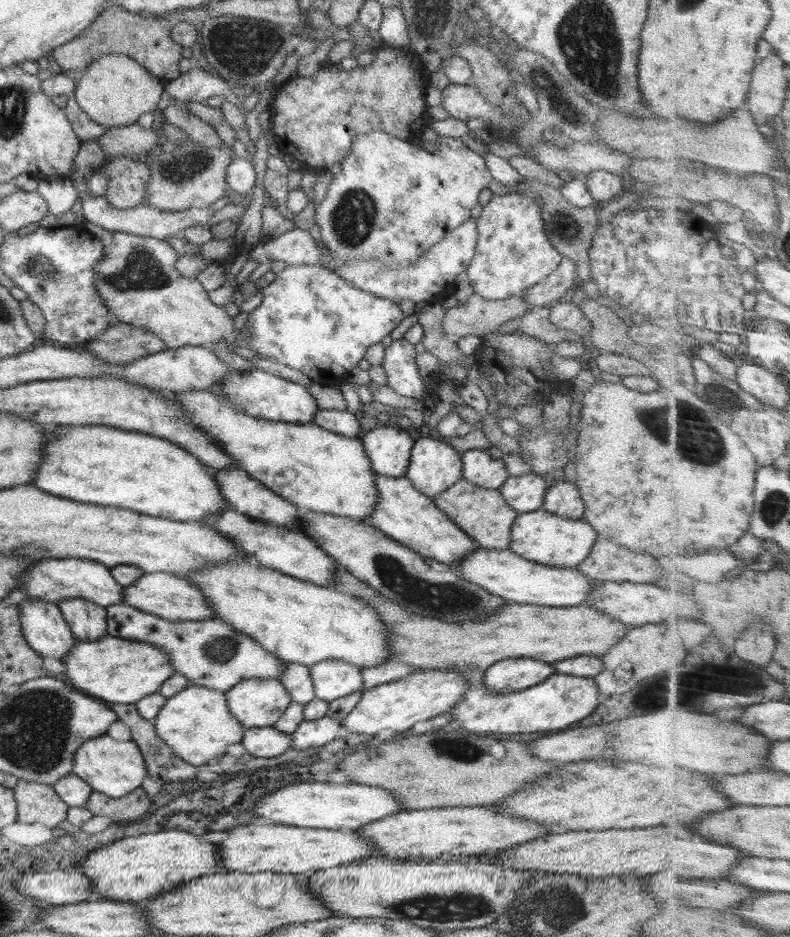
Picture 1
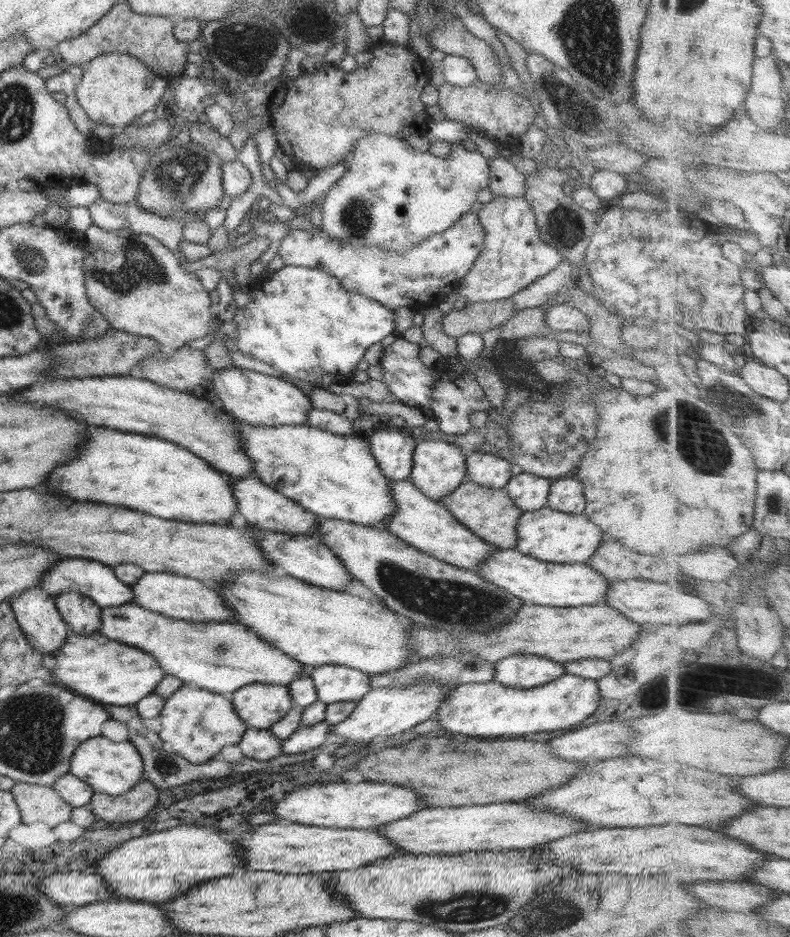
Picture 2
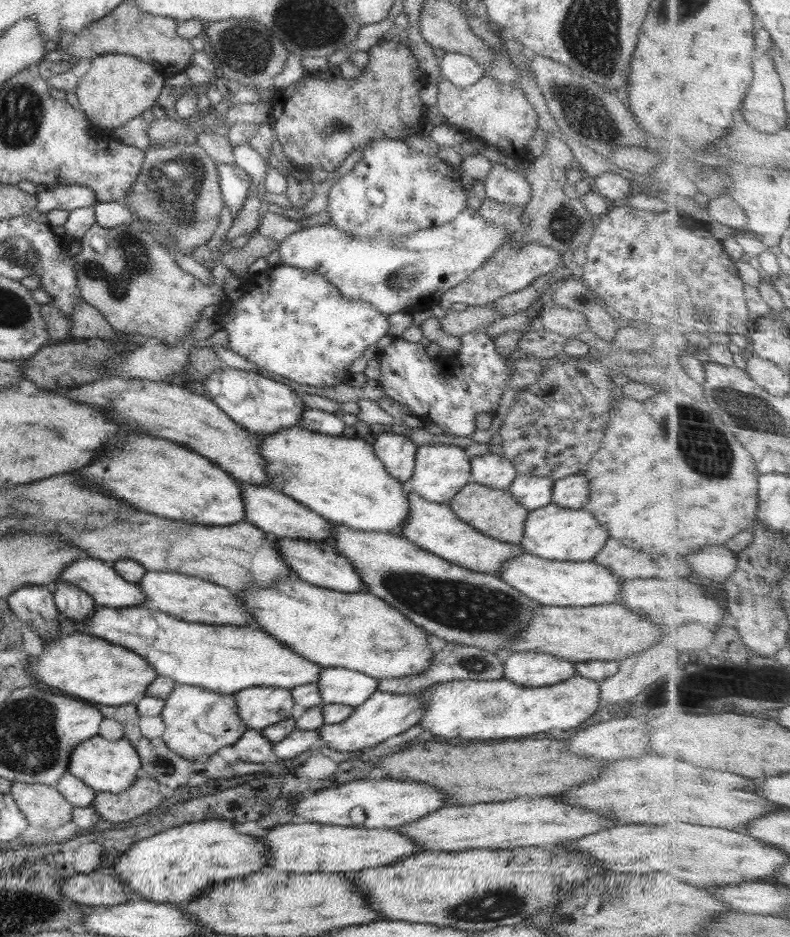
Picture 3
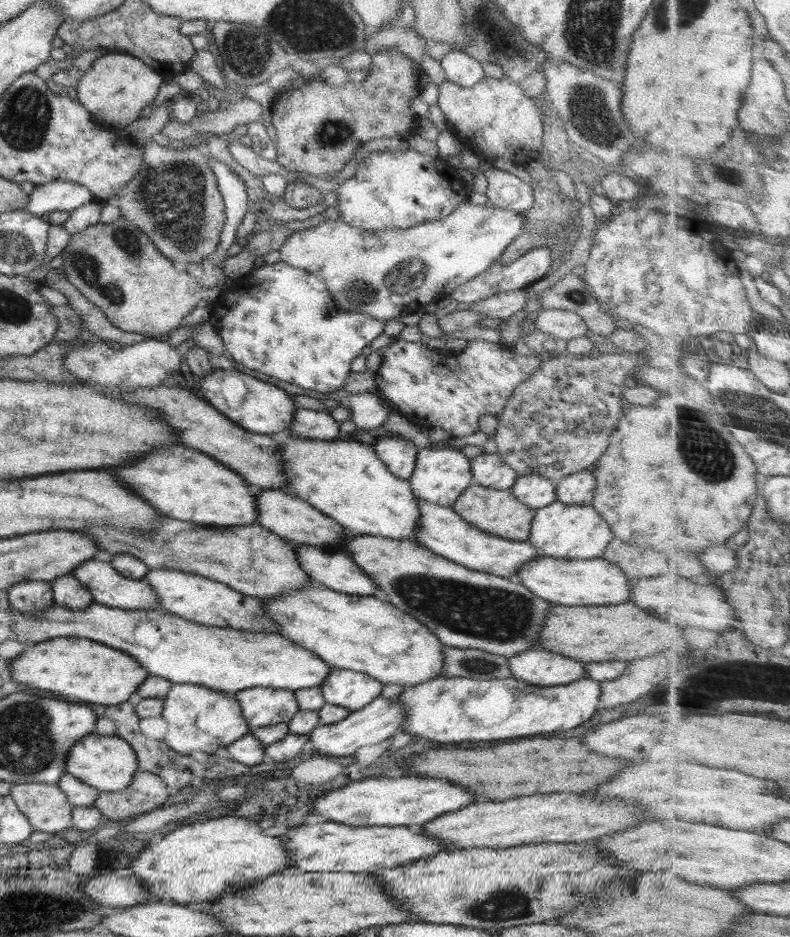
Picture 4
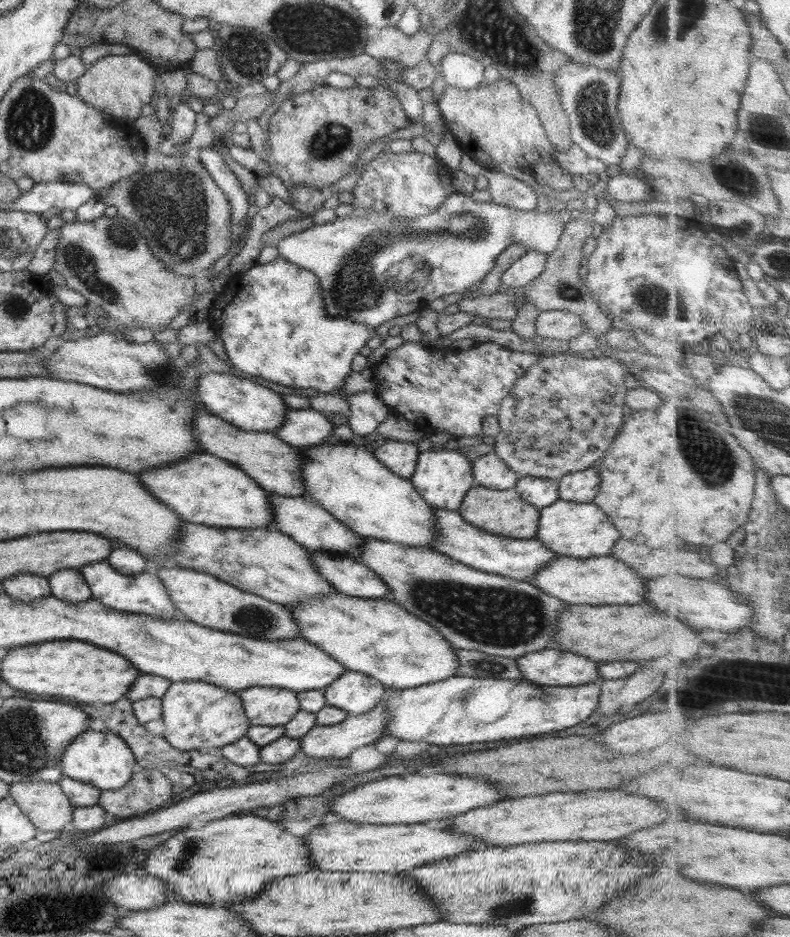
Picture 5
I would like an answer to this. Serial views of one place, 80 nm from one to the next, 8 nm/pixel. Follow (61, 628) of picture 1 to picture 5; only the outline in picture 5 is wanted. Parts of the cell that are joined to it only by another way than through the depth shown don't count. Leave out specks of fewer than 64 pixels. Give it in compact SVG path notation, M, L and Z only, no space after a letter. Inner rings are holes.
M31 571L22 574L16 572L2 583L8 596L28 604L51 594L49 580L45 576L32 574Z

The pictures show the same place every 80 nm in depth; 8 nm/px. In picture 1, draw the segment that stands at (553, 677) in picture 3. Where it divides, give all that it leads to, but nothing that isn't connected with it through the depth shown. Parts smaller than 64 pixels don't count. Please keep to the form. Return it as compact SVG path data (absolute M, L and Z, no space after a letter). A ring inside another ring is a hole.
M508 658L491 664L483 674L482 682L488 690L498 694L521 691L553 675L551 663L528 658Z

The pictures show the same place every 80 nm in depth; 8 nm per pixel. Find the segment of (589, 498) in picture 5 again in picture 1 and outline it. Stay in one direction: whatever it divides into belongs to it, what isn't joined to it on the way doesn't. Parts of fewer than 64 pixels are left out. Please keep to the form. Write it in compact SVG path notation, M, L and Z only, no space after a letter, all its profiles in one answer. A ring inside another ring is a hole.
M564 478L558 482L550 481L544 500L541 508L556 516L577 520L584 515L585 506L580 491Z

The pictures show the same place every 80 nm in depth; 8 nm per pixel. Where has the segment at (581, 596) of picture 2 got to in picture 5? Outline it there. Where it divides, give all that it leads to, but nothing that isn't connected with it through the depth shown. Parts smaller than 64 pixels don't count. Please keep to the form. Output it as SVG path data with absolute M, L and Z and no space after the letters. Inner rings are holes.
M559 555L546 564L529 582L568 605L627 605L645 600L645 579L638 578L634 568L625 562L608 556L576 558Z

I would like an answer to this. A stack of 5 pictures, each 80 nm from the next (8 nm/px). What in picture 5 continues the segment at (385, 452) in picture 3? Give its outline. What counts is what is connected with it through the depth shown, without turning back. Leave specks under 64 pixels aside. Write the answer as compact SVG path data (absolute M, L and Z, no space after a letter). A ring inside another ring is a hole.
M381 440L374 456L394 474L409 479L416 470L416 461L421 450L411 442Z

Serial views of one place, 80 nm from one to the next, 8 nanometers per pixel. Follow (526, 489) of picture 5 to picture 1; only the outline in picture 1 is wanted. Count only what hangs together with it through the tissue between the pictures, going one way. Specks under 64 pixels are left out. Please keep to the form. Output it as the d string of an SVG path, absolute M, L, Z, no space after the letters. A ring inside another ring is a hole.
M532 472L509 476L499 491L516 513L535 512L543 505L549 484L549 478Z

